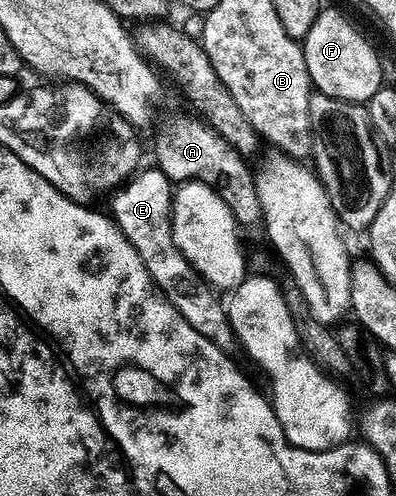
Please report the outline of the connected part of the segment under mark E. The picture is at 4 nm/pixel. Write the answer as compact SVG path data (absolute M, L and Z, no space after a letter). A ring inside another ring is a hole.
M159 169L141 170L127 180L119 189L113 190L110 218L120 227L125 237L138 249L138 257L152 274L153 284L186 317L186 321L198 333L225 349L234 343L232 327L228 323L228 312L223 302L216 300L217 292L200 278L174 243L171 233L172 196L174 183Z

